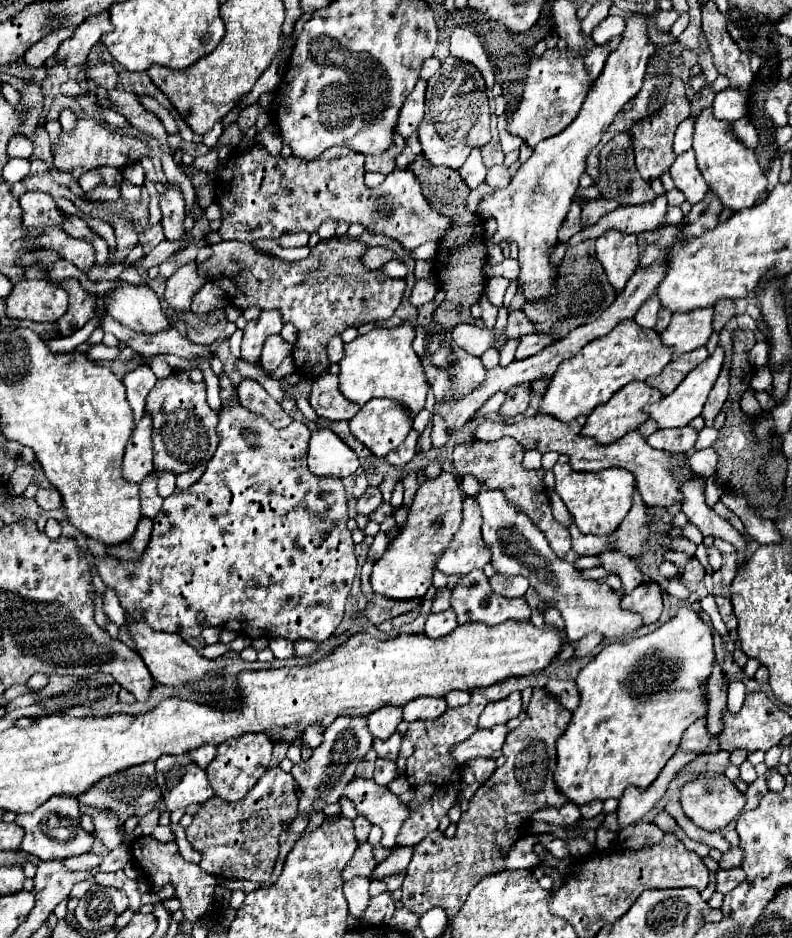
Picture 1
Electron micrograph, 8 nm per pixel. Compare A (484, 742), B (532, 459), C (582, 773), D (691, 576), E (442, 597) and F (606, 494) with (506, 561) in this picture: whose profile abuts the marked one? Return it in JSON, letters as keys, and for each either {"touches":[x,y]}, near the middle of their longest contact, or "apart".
{"A":"apart","B":"apart","C":{"touches":[617,639]},"D":"apart","E":"apart","F":"apart"}

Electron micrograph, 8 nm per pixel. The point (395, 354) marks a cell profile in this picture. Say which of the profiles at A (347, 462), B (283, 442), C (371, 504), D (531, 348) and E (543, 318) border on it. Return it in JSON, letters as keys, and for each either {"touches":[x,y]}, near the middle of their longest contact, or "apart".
{"A":"apart","B":"apart","C":"apart","D":"apart","E":"apart"}

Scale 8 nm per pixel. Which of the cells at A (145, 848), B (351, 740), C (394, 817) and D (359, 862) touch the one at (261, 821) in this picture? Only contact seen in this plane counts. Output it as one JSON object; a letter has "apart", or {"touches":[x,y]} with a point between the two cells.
{"A":{"touches":[206,871]},"B":{"touches":[297,789]},"C":"apart","D":"apart"}

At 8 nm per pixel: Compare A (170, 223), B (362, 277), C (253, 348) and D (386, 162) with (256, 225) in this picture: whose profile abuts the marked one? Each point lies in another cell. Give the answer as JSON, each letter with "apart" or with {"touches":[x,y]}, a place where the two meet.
{"A":"apart","B":{"touches":[238,240]},"C":"apart","D":{"touches":[364,163]}}

